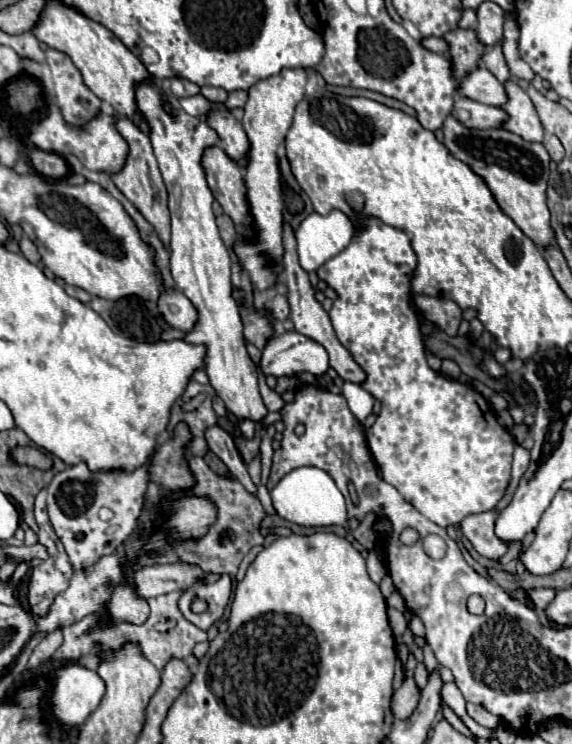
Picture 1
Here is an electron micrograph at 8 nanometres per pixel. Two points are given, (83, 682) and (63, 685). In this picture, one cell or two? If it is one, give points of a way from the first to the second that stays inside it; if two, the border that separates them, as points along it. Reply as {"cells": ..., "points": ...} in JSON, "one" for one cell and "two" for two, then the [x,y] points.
{"cells":"one","points":[[74,687]]}

